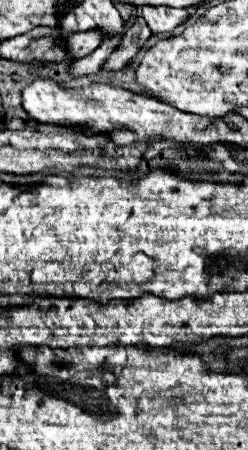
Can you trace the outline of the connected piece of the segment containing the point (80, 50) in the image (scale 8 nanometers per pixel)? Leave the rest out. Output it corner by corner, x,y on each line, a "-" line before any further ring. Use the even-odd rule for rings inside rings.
87,30
87,32
75,32
67,36
67,48
71,58
83,58
87,54
91,54
103,40
103,32
95,30

